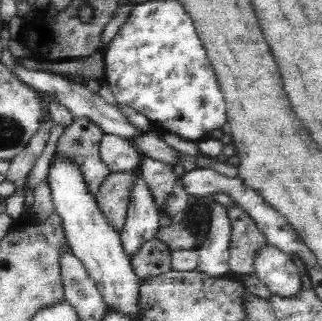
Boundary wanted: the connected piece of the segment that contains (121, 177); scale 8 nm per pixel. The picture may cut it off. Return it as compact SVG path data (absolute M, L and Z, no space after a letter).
M109 173L95 196L102 214L116 232L124 226L133 182L133 173Z

